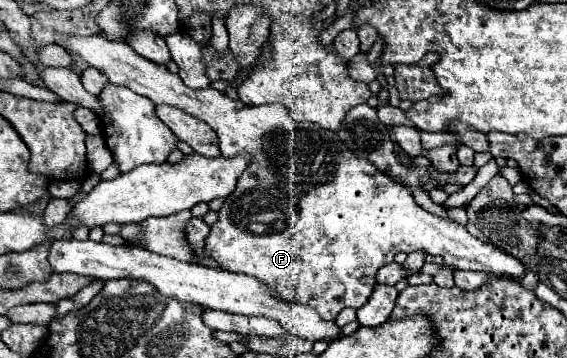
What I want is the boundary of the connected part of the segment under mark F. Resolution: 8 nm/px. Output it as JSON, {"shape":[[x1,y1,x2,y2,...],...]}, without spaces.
{"shape":[[61,34,59,44,69,54,79,56,87,66,101,70,109,78,109,82,125,84,133,92,153,100,153,104,175,106,207,122,219,136,221,156,251,156,251,164,241,174,235,190,225,198,219,210,219,220,211,226,211,234,205,242,205,254,217,260,223,270,257,278,261,284,269,286,271,294,279,300,315,308,323,320,335,320,343,308,361,308,367,302,377,284,375,276,381,266,393,262,397,252,409,254,415,250,443,256,449,266,455,266,459,270,481,270,511,278,521,278,525,274,525,268,517,258,471,236,465,226,429,214,415,202,411,190,405,184,391,180,387,174,373,168,369,160,353,156,353,152,349,152,349,148,339,140,335,132,329,132,317,124,293,122,293,118,281,104,247,106,241,104,241,100,231,100,213,88,191,90,181,82,177,74,171,74,167,68,157,68,157,64,141,58,129,44,109,42,101,34]]}

